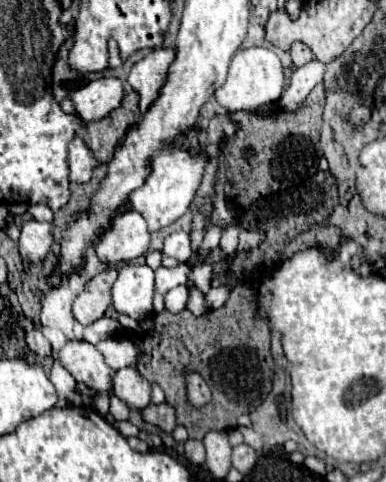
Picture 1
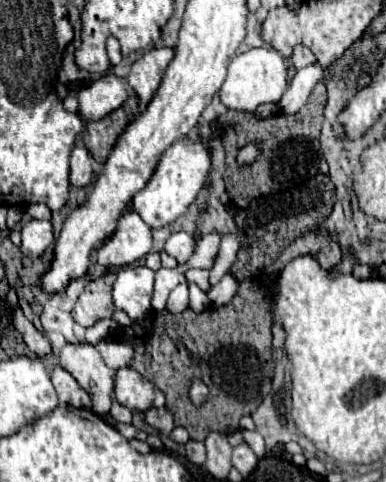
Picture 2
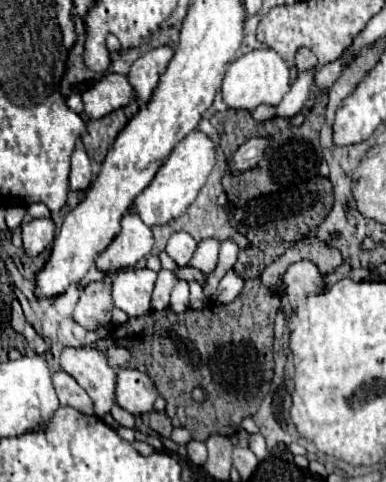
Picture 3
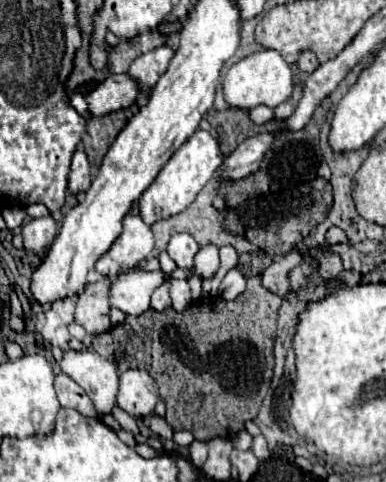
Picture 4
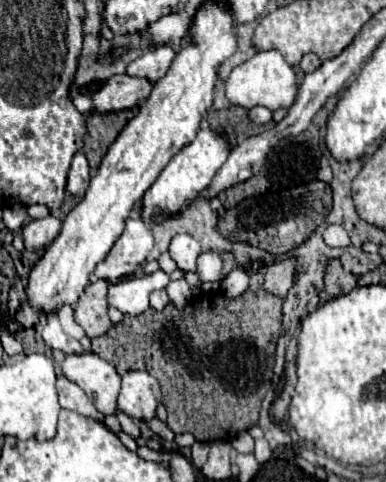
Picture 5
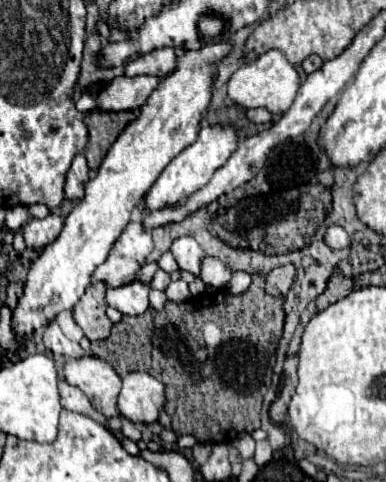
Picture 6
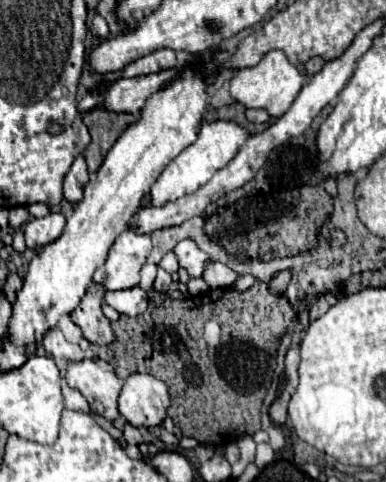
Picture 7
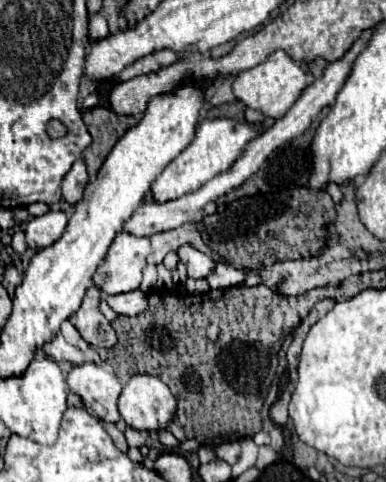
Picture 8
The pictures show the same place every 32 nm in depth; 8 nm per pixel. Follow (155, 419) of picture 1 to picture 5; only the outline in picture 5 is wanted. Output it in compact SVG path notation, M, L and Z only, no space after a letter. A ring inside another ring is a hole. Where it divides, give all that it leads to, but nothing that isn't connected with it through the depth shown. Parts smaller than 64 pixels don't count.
M158 418L156 420L152 420L150 422L150 430L154 432L154 434L158 434L162 440L166 440L166 442L172 442L174 440L174 434L172 434L172 430L164 424L164 422L160 422Z

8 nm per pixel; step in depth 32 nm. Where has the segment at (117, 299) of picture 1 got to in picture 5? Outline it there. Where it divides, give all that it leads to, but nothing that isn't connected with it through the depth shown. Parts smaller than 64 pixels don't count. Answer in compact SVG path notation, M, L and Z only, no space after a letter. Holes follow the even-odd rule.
M156 270L150 276L134 274L118 284L108 286L108 304L118 308L122 314L138 316L148 310L148 296L152 290L162 290L170 282L164 270Z

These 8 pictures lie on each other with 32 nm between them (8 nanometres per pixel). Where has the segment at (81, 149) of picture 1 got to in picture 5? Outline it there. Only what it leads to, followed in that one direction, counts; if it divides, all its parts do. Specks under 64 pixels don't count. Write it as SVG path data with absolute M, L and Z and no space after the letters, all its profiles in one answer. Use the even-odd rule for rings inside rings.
M78 152L72 160L72 166L70 166L70 172L68 172L68 184L66 184L66 194L68 196L74 196L74 198L80 198L84 196L86 188L88 188L88 182L90 182L90 166L86 162L86 156L84 152Z

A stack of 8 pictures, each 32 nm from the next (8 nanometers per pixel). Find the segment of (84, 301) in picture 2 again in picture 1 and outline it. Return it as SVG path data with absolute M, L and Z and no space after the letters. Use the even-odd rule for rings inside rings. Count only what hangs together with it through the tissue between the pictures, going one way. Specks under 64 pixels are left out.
M108 268L86 282L86 286L78 294L78 298L74 302L74 310L72 310L74 318L82 326L90 326L100 318L110 316L110 312L112 312L110 290L112 290L114 280L116 280L116 270Z

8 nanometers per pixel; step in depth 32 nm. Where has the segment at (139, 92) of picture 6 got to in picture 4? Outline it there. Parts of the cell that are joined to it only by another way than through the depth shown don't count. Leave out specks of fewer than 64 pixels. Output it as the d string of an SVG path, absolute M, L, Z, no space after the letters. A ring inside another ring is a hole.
M112 74L104 82L100 82L98 88L86 96L86 100L92 116L104 116L132 106L140 98L140 94L142 92L134 78L130 78L128 74Z

